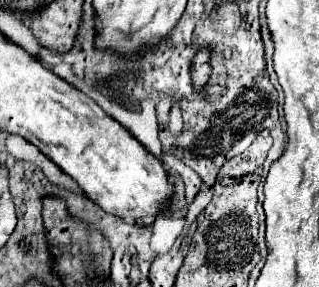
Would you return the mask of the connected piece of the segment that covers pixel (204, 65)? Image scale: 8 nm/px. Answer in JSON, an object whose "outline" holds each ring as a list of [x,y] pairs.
{"outline":[[[200,50],[194,58],[194,68],[192,68],[192,78],[194,78],[194,84],[198,88],[202,88],[208,80],[208,74],[210,74],[210,66],[208,66],[208,50]]]}

